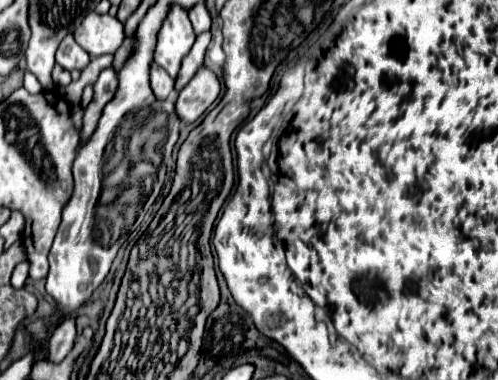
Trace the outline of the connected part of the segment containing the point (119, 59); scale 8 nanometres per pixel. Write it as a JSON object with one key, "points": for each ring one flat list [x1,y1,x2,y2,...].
{"points":[[125,37,123,45,121,45,121,47,117,49,117,53,115,53,113,67,119,71,119,69,121,69,121,65,125,65,125,61,131,57,131,53,133,53,133,37]]}

